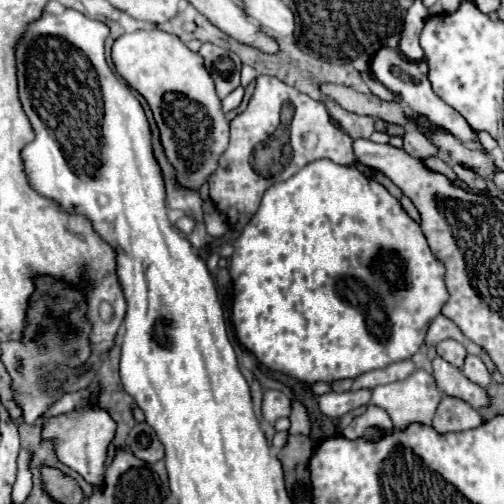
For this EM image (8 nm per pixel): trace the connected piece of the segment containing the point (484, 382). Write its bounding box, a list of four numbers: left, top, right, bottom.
[462,355,492,387]

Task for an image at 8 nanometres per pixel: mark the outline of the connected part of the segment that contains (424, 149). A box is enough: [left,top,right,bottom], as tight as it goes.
[404,127,438,159]

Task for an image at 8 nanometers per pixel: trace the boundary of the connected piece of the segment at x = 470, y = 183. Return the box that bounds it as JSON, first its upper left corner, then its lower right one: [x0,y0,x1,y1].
[452,165,488,193]

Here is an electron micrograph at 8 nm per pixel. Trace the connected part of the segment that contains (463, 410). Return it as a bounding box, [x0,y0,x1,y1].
[432,397,482,433]

